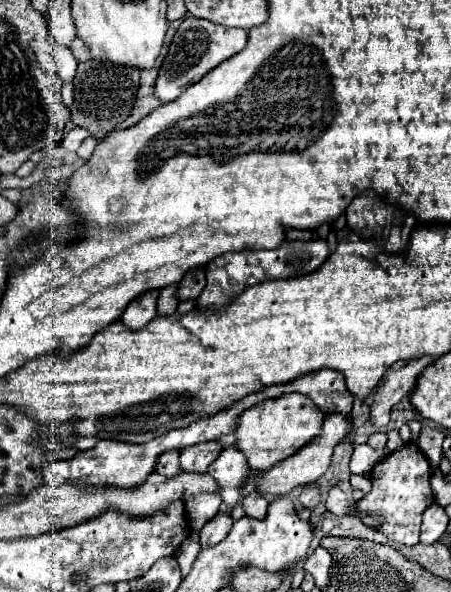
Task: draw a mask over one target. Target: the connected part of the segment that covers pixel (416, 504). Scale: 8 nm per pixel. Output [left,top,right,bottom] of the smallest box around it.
[357,442,435,546]

